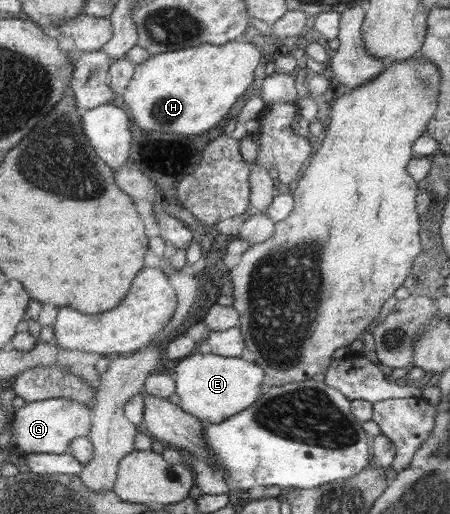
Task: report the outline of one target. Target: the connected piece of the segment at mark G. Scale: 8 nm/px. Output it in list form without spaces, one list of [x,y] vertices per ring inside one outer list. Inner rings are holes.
[[[64,398],[29,402],[17,413],[16,443],[29,454],[69,454],[75,439],[91,435],[94,427],[95,411],[86,404]]]

